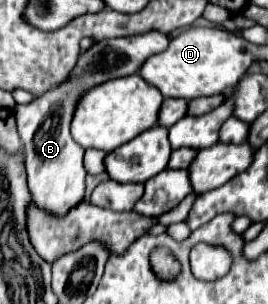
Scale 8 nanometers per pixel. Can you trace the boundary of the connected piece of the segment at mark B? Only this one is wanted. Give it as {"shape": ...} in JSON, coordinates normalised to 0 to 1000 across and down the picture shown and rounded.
{"shape":[[[560,102],[537,115],[493,115],[493,122],[440,122],[351,141],[321,174],[299,181],[284,220],[254,247],[254,260],[172,299],[164,313],[134,319],[104,345],[60,345],[60,418],[90,477],[97,510],[97,576],[104,576],[104,622],[119,635],[119,668],[149,681],[172,701],[194,701],[209,714],[239,714],[261,688],[276,688],[291,668],[313,661],[321,628],[321,556],[306,543],[313,490],[269,464],[261,451],[261,398],[276,378],[276,352],[299,326],[299,313],[388,266],[470,253],[515,240],[522,214],[560,188],[627,155],[634,128],[627,115],[604,115],[590,102]]]}

